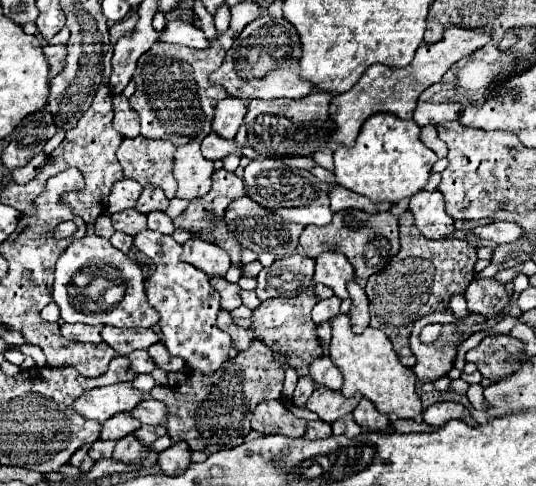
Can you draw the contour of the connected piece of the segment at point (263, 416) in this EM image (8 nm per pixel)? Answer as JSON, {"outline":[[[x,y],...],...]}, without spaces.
{"outline":[[[281,400],[261,402],[251,418],[251,428],[261,434],[283,434],[283,436],[303,436],[305,420],[295,418]]]}

